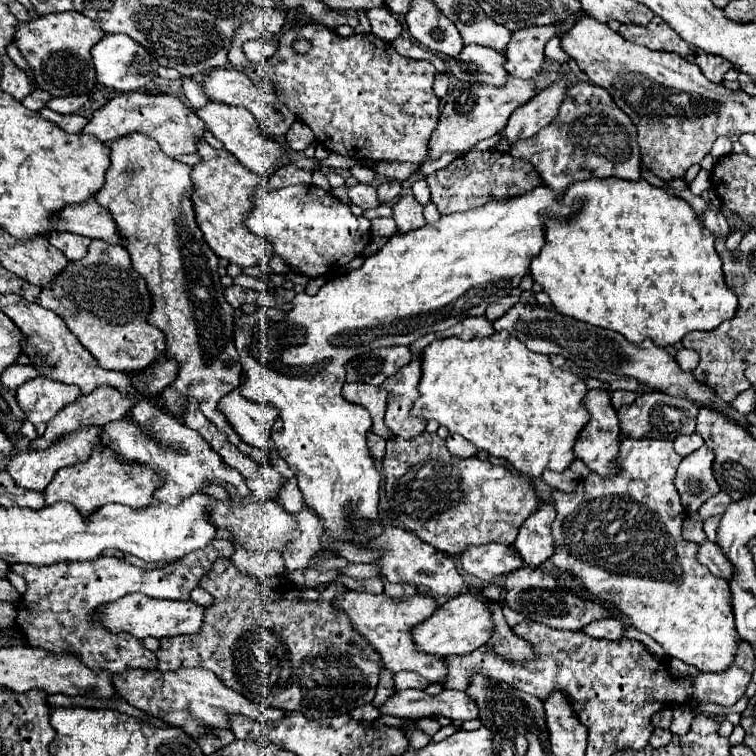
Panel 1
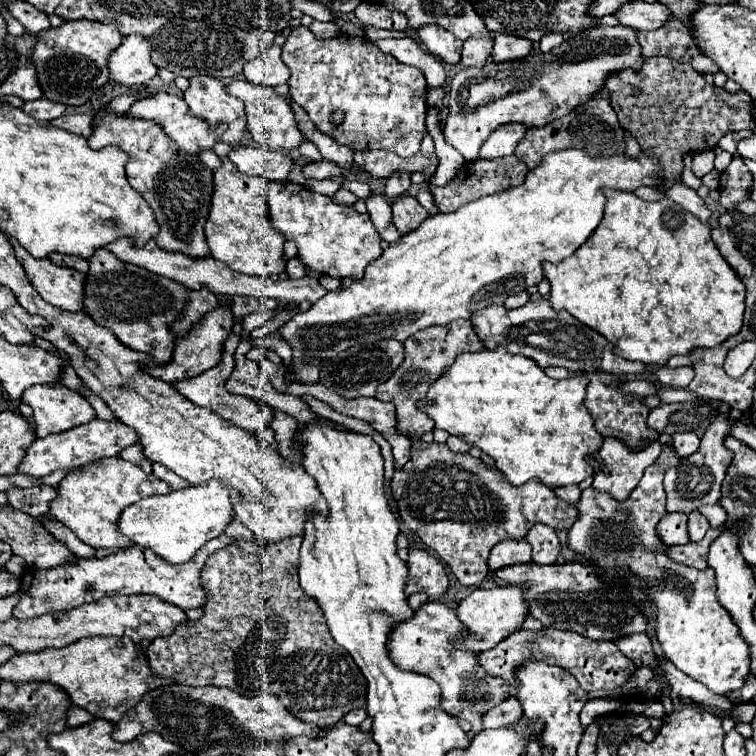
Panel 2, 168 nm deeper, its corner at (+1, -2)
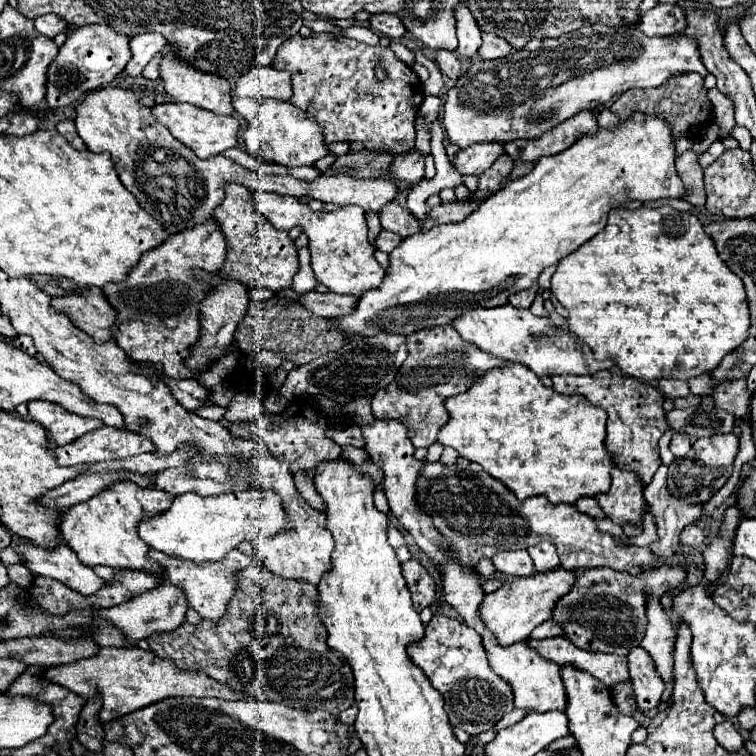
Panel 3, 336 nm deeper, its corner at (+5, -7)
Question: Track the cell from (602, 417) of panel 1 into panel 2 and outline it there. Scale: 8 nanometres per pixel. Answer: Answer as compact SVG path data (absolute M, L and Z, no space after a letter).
M604 437L604 439L602 439L602 445L600 445L600 449L598 449L598 457L594 457L594 455L588 455L588 457L586 457L588 463L594 467L594 483L592 483L594 489L606 491L606 493L610 493L614 499L624 501L624 499L630 495L630 491L638 485L638 481L642 479L644 469L646 469L650 463L656 461L656 457L660 455L660 449L662 449L660 441L650 443L644 451L634 451L634 449L626 447L626 443L622 443L620 439Z

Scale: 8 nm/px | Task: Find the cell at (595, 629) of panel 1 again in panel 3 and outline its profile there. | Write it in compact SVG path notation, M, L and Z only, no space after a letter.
M634 648L628 656L628 668L630 678L634 680L634 692L636 702L642 712L648 712L660 704L660 696L664 690L662 680L658 680L658 674L654 672L654 666L650 664L650 658L642 648Z

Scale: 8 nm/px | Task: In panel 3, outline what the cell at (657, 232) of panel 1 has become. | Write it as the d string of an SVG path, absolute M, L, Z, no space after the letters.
M658 206L658 208L638 208L638 210L618 210L618 212L610 212L608 216L608 224L602 232L598 232L598 236L592 236L582 248L578 248L576 252L572 252L570 256L562 258L556 274L552 276L552 294L556 296L556 300L568 310L568 326L570 332L582 342L586 344L596 360L612 360L626 376L632 376L636 380L642 382L658 382L662 378L674 378L674 380L690 380L694 376L700 374L710 374L712 370L716 370L722 362L722 358L726 354L730 354L732 350L736 350L746 338L748 338L748 328L750 328L750 310L748 310L748 300L746 300L746 292L744 292L744 284L742 280L720 260L714 242L710 240L710 236L704 232L700 220L690 214L690 212L678 212L670 206Z

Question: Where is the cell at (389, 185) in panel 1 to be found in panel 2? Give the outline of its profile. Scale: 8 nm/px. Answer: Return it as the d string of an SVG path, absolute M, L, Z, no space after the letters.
M394 173L388 177L388 183L384 187L384 193L388 199L398 199L402 193L408 191L408 187L412 185L410 181L410 173Z

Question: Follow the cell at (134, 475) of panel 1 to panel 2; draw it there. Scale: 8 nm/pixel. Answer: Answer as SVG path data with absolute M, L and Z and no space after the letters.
M104 457L70 471L56 485L56 491L56 499L50 501L50 513L58 521L62 521L68 529L72 529L84 543L92 545L94 549L124 549L130 543L122 541L122 535L116 525L122 509L148 495L166 495L170 493L170 485L154 475L144 473L138 465L122 457Z

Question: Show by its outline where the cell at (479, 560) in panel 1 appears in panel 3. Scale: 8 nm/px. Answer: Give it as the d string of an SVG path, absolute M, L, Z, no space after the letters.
M508 550L508 552L498 552L492 558L494 566L498 572L506 574L506 576L530 576L536 572L530 556L526 550Z

